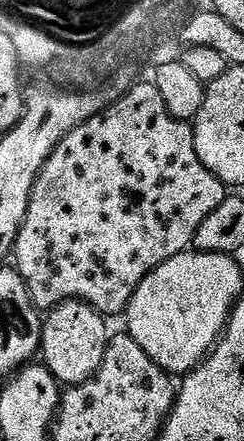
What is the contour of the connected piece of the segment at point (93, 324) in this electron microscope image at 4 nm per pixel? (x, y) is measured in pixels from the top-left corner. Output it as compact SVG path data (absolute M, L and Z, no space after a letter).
M61 302L44 315L39 358L62 387L68 388L85 382L95 376L95 372L103 364L103 356L111 337L111 329L105 322L108 322L106 315L86 302Z

